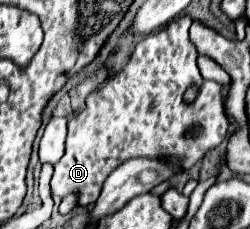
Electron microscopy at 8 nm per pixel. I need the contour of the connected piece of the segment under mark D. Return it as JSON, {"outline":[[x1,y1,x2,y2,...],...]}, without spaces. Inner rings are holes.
{"outline":[[180,16,172,20,166,30,140,40,130,62,102,88,92,92,86,100,86,108,68,120,66,154,54,166,50,180,54,196,64,198,76,194,76,204,86,208,98,200,108,174,128,158,180,156,184,158,184,166,192,168,210,148,216,148,226,138,230,122,222,108,222,86,218,82,202,82,196,102,182,102,184,90,192,86,192,82,200,82,200,74,196,66,196,46,188,38,188,28,178,24,192,24,192,18],[164,68,168,68,168,76,154,78],[194,128,198,128,198,134,188,138,188,132]]}

